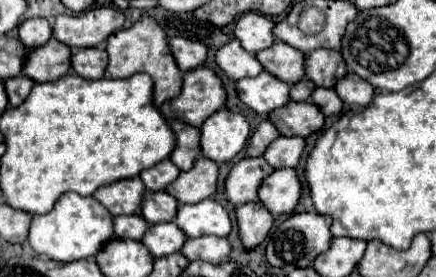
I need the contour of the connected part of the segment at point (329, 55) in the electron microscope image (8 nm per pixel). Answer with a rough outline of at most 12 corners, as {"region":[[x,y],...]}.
{"region":[[316,49],[306,57],[306,77],[334,87],[348,73],[340,51]]}

